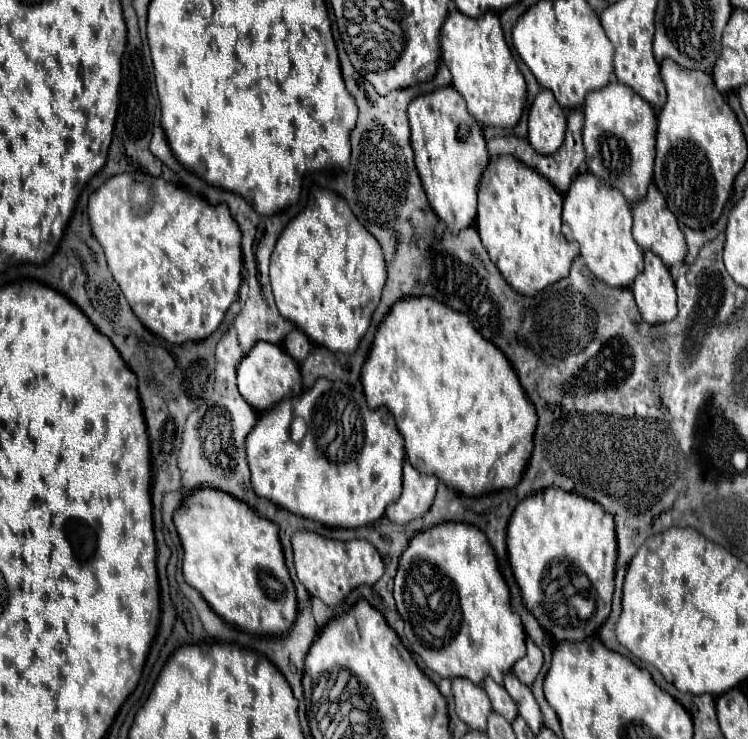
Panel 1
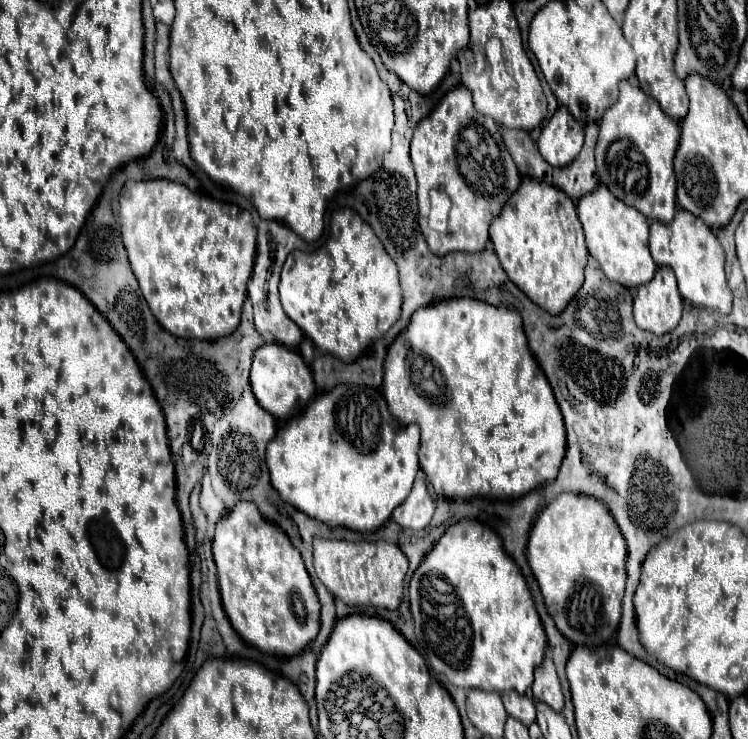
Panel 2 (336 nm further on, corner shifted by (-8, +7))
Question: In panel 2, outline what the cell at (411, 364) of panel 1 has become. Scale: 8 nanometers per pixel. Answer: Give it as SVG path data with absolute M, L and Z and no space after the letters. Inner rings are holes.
M460 297L432 303L414 313L410 325L388 349L382 389L398 423L420 425L420 467L438 497L522 497L556 479L566 453L566 429L550 383L542 371L538 375L538 369L522 329L522 317L514 309Z

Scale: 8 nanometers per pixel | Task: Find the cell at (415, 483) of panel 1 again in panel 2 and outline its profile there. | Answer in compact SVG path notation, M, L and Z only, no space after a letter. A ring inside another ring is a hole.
M416 479L412 493L400 507L394 509L392 519L404 529L422 531L424 527L430 525L432 515L434 515L434 501L426 489L426 483L424 479Z

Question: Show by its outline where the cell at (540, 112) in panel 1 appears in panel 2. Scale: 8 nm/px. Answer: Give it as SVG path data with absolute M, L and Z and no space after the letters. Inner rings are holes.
M558 107L538 139L540 155L554 167L566 167L580 153L584 143L584 127L570 115L568 109Z

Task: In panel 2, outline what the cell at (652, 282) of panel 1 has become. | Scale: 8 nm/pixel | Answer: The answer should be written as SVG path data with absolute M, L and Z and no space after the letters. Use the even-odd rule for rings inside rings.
M658 267L654 279L638 287L634 297L634 321L640 329L654 335L672 331L682 317L684 301L676 287L670 267Z

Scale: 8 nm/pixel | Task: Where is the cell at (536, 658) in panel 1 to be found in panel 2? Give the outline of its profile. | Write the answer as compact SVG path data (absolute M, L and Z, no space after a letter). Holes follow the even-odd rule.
M546 657L542 667L536 669L534 685L532 685L532 697L536 701L546 703L548 707L552 707L558 713L562 711L564 695L562 695L560 681L558 681L558 675L556 675L556 669L554 669L554 663L550 657Z

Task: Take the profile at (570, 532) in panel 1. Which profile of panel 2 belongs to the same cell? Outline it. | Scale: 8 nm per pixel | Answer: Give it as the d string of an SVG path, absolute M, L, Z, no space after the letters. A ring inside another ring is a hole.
M560 493L558 497L554 497L554 501L550 501L550 505L546 505L540 511L528 537L528 563L542 589L548 613L552 615L560 633L564 633L564 637L570 639L574 645L598 647L612 641L622 615L626 555L628 555L626 541L616 521L608 513L608 509L594 497Z

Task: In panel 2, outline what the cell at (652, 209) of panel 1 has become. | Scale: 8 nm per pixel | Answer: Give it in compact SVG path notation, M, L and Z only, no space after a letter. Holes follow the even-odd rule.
M678 209L672 223L664 225L660 221L654 221L650 225L650 253L658 265L668 265L674 269L678 289L684 301L688 301L692 307L702 307L706 311L730 313L732 291L726 283L724 273L726 255L712 229L700 217L694 217L686 209Z

